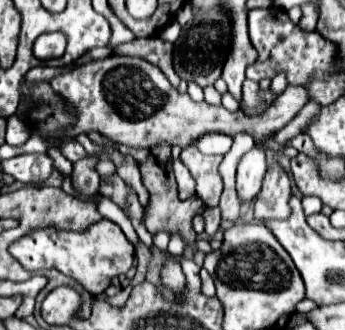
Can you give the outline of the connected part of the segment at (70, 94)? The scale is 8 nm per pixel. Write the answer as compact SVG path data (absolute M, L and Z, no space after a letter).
M118 54L102 60L86 60L84 64L72 64L68 72L54 76L50 86L68 102L72 102L72 111L77 116L76 126L68 128L62 138L96 130L118 144L146 150L158 142L186 148L204 132L224 132L234 136L236 132L244 130L258 140L286 126L308 102L308 94L302 86L288 86L264 114L250 118L240 110L228 112L224 106L210 106L206 102L196 104L188 94L180 94L176 88L172 88L158 66L152 66L138 56Z

